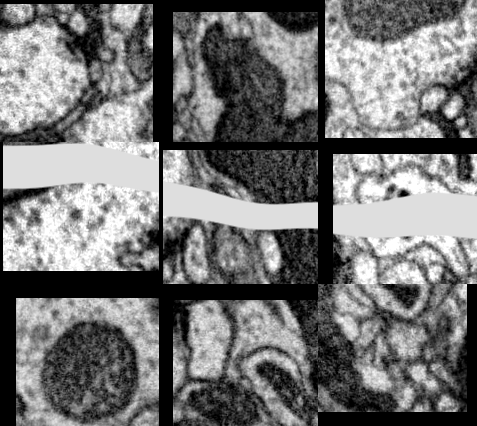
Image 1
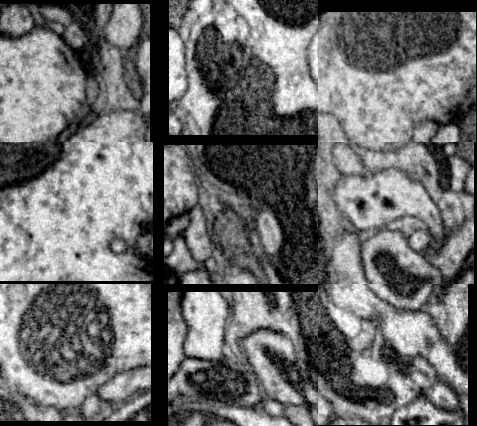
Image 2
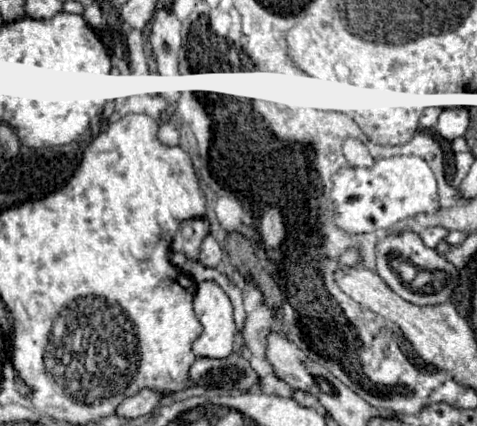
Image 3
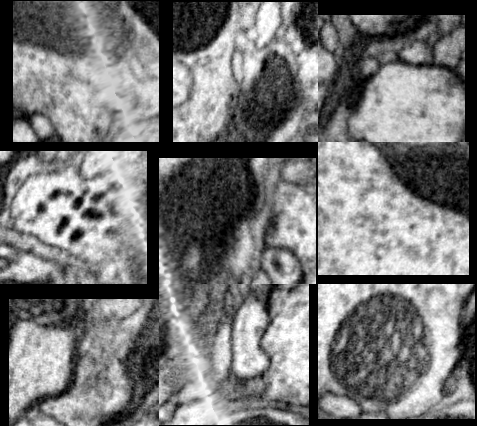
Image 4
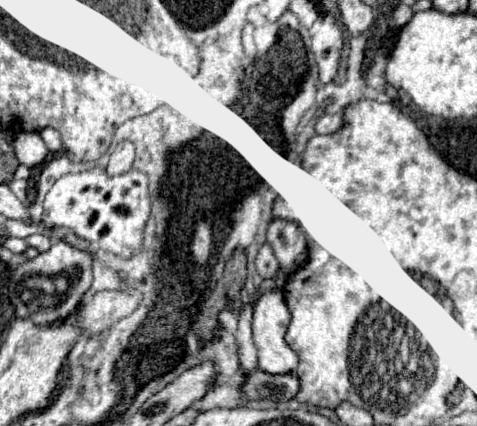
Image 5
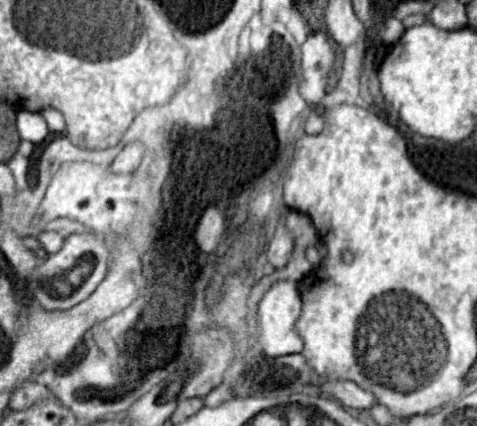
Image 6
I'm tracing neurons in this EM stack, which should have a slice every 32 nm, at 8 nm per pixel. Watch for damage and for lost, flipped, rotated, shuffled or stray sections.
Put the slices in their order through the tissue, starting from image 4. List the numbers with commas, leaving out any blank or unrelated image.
4, 5, 3, 6, 2, 1

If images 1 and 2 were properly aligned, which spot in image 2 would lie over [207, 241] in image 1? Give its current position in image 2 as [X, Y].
[209, 218]

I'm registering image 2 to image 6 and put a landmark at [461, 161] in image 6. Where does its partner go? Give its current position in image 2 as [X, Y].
[5, 160]

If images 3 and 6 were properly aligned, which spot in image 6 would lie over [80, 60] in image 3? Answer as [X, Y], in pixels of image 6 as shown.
[409, 74]

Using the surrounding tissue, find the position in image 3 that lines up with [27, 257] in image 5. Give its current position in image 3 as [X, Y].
[447, 251]

